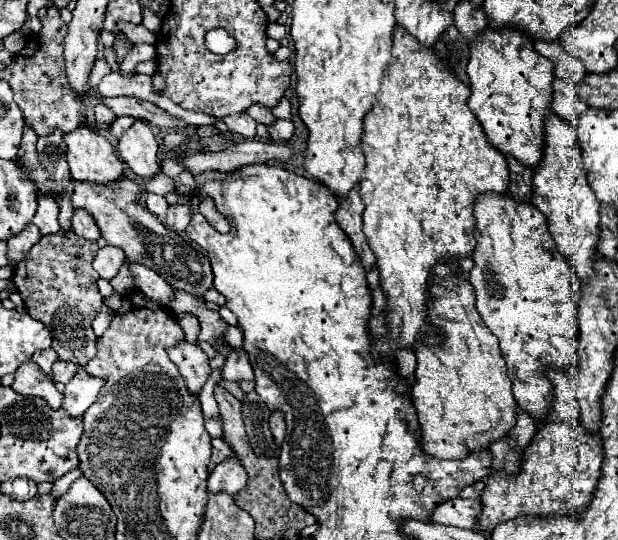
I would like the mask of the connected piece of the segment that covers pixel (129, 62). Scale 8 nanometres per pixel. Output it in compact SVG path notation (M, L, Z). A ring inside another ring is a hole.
M134 45L128 55L124 57L122 65L120 65L120 71L124 73L134 73L134 67L136 63L140 61L148 61L148 59L154 59L156 57L156 49L154 45Z

